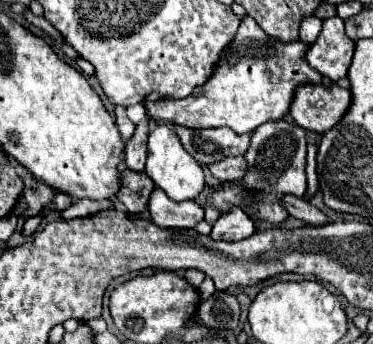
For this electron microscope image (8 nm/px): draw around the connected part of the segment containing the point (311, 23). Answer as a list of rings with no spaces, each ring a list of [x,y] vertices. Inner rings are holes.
[[[316,16],[306,18],[306,20],[300,24],[300,40],[306,42],[306,44],[312,44],[312,40],[316,40],[320,28],[322,28],[322,22],[320,22]]]

